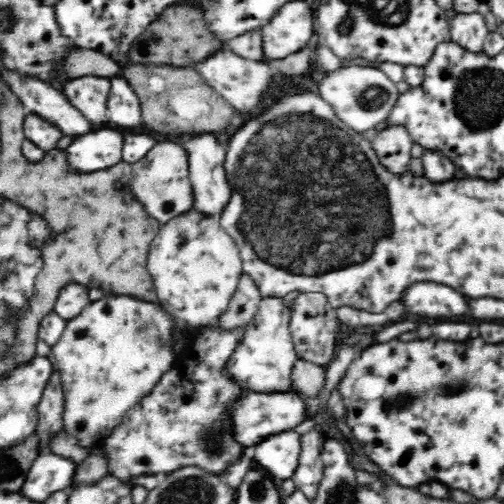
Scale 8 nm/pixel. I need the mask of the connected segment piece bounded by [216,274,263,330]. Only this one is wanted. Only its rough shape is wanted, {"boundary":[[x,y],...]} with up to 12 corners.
{"boundary":[[247,274],[239,280],[222,328],[238,328],[254,318],[263,300]]}

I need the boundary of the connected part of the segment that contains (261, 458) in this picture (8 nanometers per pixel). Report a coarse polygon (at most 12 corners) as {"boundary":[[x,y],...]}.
{"boundary":[[295,430],[252,446],[252,462],[280,483],[294,474]]}

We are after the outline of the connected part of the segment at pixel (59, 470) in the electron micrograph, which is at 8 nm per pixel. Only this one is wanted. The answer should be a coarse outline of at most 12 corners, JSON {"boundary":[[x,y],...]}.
{"boundary":[[41,453],[23,492],[45,502],[73,486],[77,462]]}

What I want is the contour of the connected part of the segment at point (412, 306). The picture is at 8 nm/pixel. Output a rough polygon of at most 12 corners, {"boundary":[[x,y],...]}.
{"boundary":[[424,281],[398,301],[410,314],[448,320],[468,312],[466,298]]}

